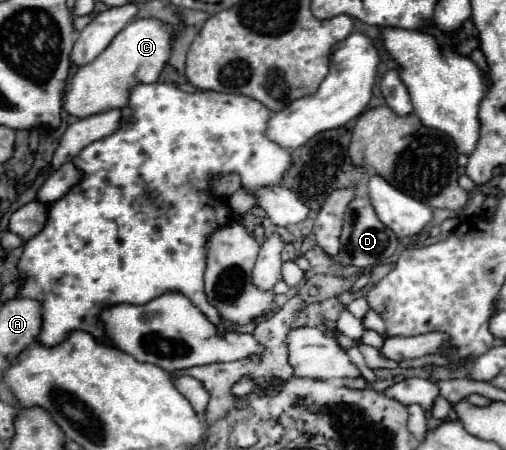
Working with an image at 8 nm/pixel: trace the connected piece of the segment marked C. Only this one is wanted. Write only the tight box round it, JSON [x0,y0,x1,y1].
[63,17,173,119]

